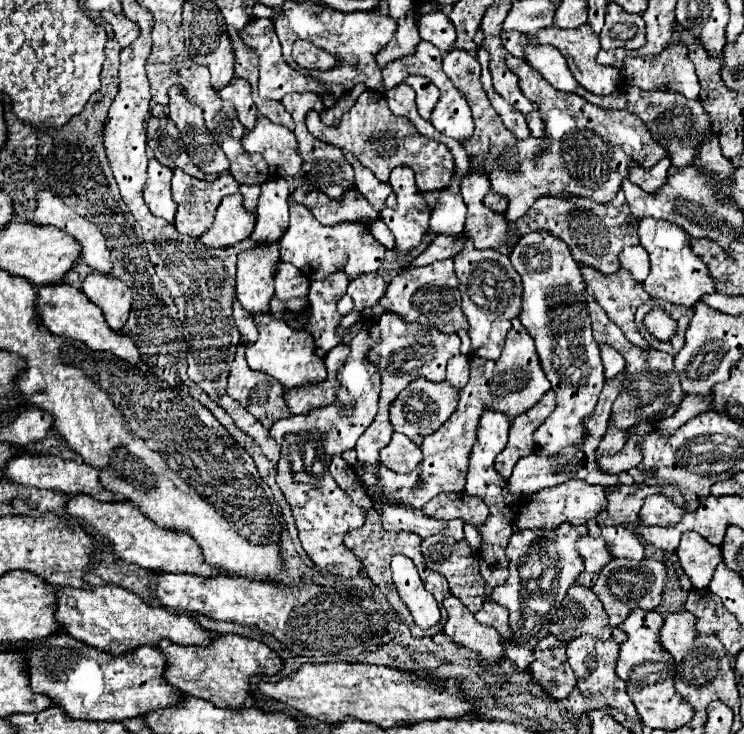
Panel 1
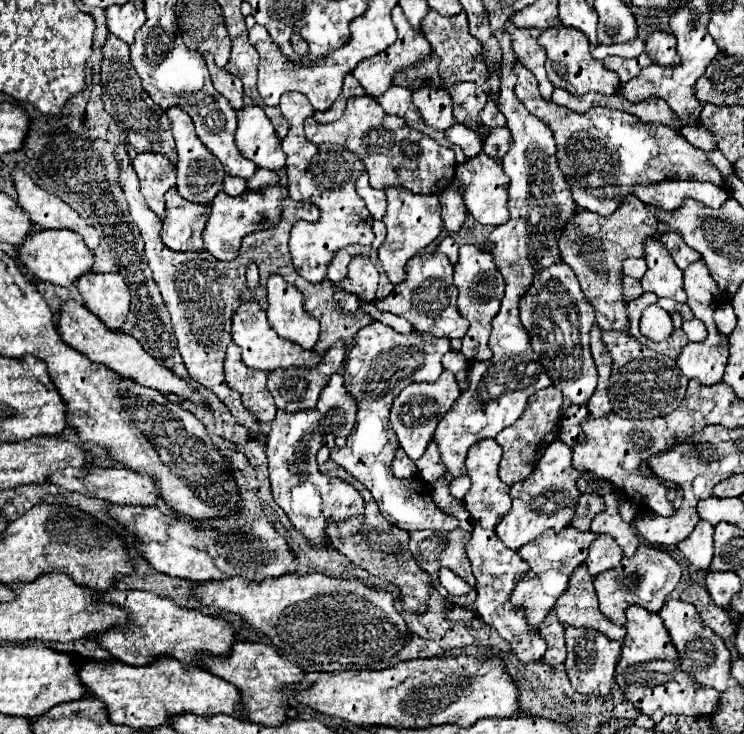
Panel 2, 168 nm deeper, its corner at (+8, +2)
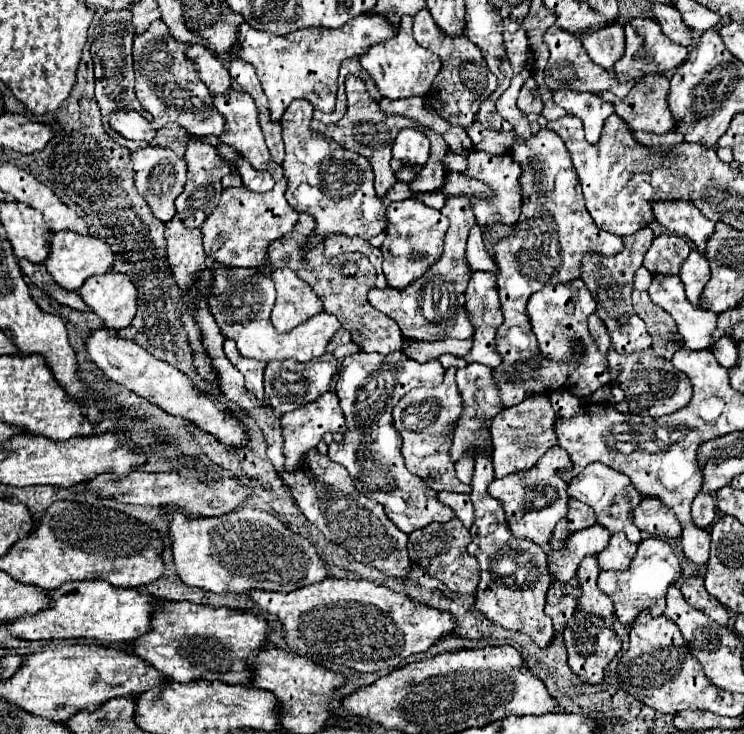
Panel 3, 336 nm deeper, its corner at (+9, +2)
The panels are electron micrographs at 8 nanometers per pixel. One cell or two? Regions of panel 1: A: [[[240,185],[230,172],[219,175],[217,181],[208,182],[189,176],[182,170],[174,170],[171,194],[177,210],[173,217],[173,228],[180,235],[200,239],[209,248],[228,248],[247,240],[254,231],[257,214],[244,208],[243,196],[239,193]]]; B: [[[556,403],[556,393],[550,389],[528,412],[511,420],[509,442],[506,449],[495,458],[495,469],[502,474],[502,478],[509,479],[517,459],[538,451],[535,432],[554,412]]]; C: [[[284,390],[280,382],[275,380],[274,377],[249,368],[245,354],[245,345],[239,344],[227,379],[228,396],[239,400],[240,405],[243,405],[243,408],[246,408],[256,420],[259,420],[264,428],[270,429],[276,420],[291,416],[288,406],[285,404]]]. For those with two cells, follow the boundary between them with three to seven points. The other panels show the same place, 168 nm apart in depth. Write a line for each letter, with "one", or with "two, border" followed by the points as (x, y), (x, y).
A: two, border (238, 193), (226, 195), (219, 202), (212, 224), (198, 238)
B: one
C: one

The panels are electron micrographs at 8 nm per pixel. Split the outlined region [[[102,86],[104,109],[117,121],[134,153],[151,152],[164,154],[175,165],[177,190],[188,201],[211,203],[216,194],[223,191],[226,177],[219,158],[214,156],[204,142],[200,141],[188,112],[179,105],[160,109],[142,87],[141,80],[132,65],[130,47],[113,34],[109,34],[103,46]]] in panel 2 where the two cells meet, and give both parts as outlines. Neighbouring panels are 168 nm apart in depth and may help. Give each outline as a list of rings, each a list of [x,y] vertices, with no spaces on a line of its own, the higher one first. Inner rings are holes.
[[[109,34],[103,46],[102,86],[104,109],[117,121],[128,140],[127,145],[134,153],[151,152],[164,154],[175,165],[177,161],[176,143],[171,122],[166,109],[160,109],[142,87],[141,80],[132,65],[130,47],[113,34]]]
[[[179,105],[170,106],[166,109],[166,114],[171,122],[172,133],[176,143],[177,161],[175,163],[177,175],[177,190],[181,197],[188,201],[211,203],[216,194],[223,191],[223,181],[226,177],[224,167],[219,158],[214,156],[204,142],[200,141],[195,132],[195,126],[190,119],[188,112],[181,109]]]

